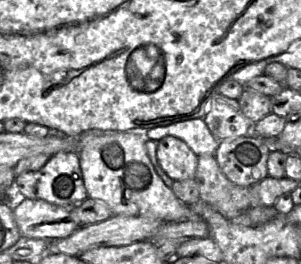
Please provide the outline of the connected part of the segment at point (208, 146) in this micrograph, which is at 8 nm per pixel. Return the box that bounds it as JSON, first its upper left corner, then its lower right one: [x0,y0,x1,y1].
[145,118,219,188]

